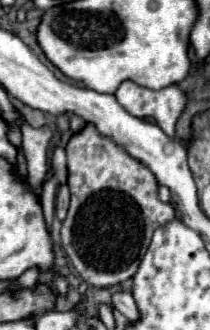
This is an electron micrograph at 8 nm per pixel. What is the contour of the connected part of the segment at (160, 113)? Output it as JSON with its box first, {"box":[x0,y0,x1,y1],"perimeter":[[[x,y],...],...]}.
{"box":[114,82,186,138],"perimeter":[[[122,82],[114,96],[128,114],[154,120],[170,138],[174,138],[174,124],[186,104],[186,96],[178,86],[150,90],[134,82]]]}

